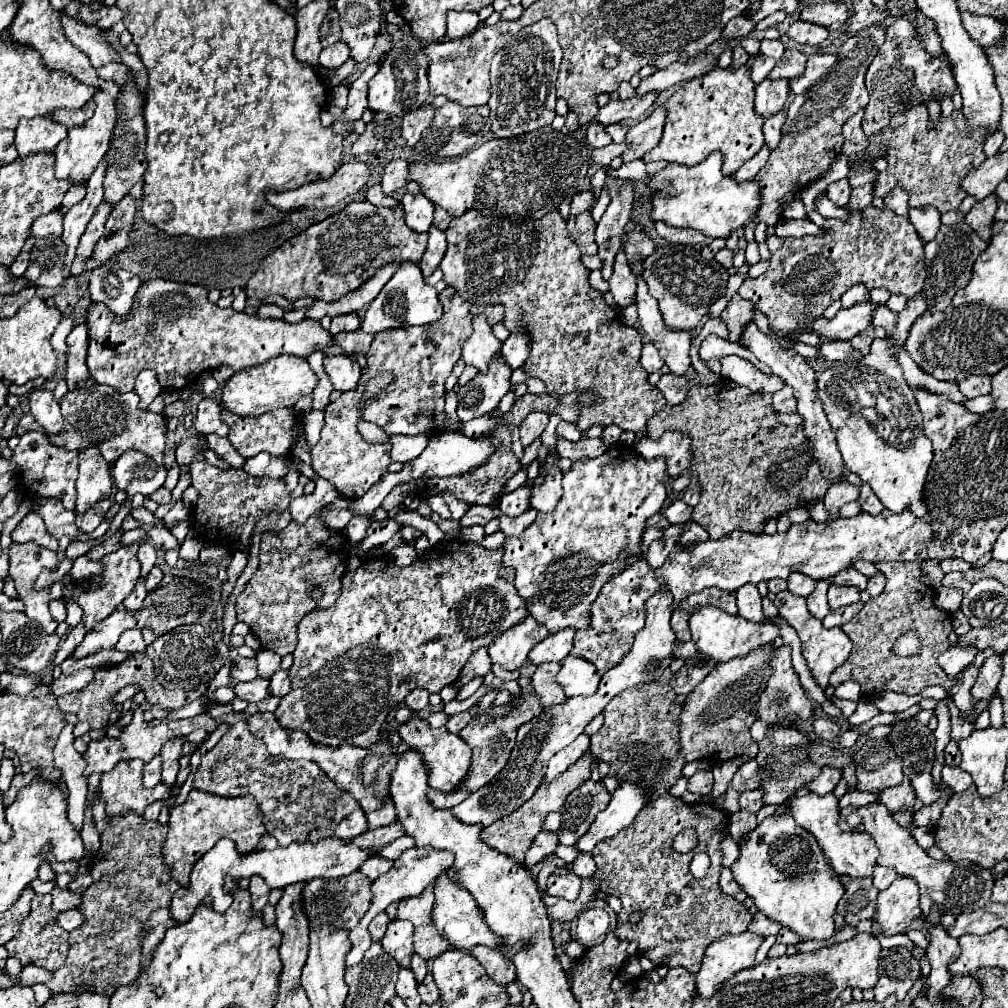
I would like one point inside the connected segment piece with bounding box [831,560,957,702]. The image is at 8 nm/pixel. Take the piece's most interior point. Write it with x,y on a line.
906,604

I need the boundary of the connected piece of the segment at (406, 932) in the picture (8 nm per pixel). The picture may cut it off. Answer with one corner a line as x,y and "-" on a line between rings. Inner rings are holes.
393,920
387,928
381,944
383,944
383,950
399,962
399,966
409,966
411,956
415,954
415,950
413,950
413,924

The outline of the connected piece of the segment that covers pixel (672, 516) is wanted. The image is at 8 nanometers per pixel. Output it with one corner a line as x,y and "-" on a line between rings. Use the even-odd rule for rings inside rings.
675,500
669,508
665,508
665,518
671,522
671,524
685,524
691,520
691,512
693,508
689,504
685,504
683,500

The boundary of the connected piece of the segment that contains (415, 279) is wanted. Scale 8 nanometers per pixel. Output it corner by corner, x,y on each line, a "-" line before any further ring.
405,262
397,268
393,278
383,286
379,296
369,304
365,318
361,322
363,332
379,334
393,328
405,328
405,326
419,326
419,324
431,324
443,316
441,302
437,298
437,290
433,286
427,286
421,274
421,268
413,262

